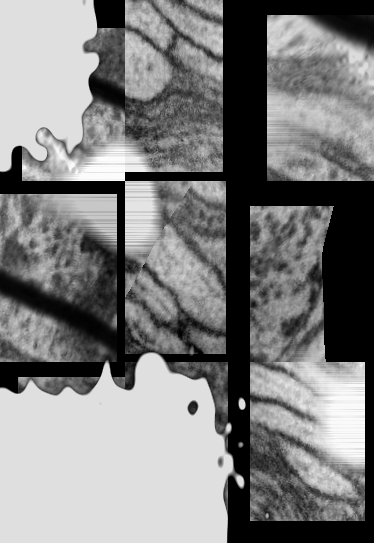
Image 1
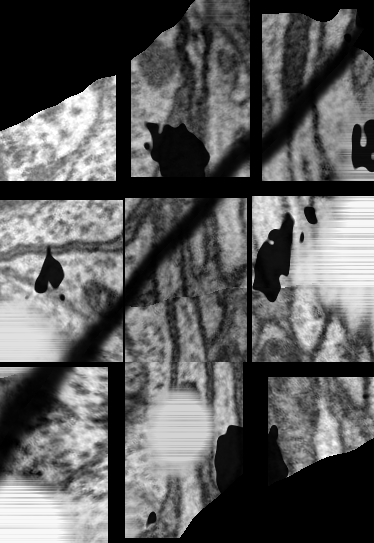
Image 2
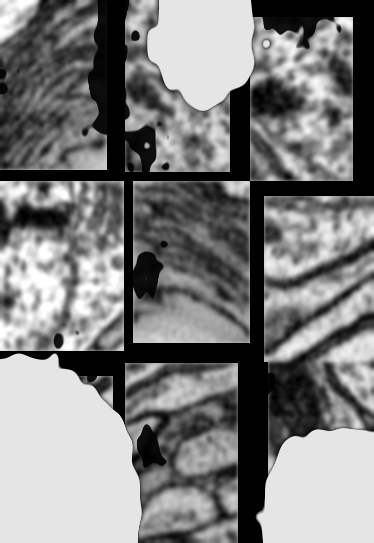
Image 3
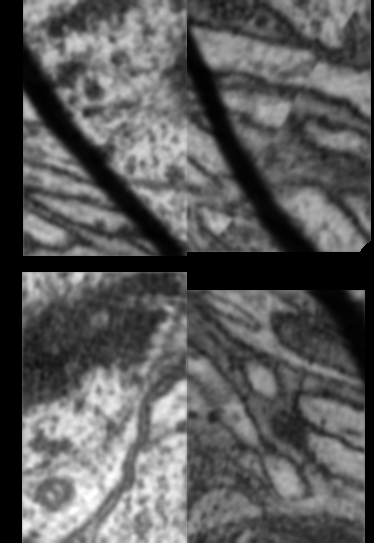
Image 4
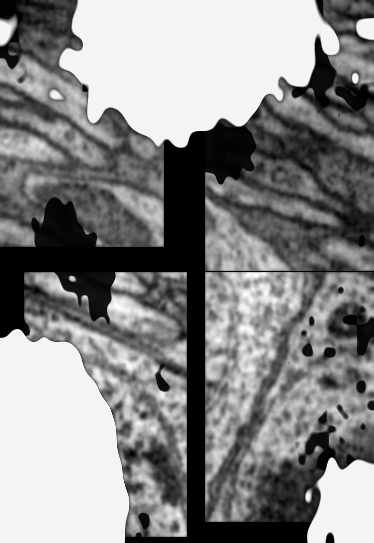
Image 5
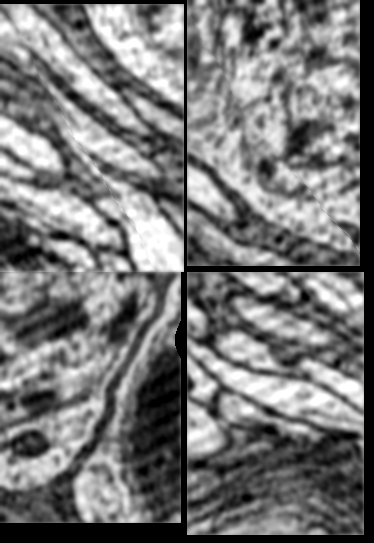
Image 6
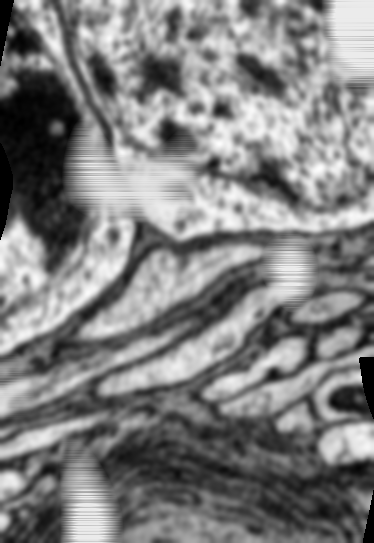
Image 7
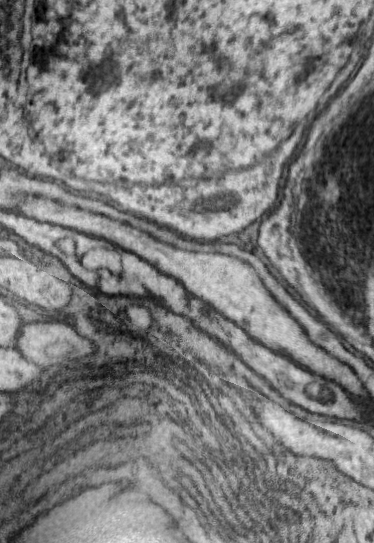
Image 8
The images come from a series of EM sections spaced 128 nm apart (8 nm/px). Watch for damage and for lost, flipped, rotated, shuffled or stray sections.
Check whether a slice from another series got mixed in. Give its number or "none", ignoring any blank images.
none

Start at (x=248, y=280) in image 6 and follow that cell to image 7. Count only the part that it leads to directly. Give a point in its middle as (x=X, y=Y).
(x=177, y=365)

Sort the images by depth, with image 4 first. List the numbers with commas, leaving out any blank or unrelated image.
4, 5, 2, 1, 6, 7, 3, 8

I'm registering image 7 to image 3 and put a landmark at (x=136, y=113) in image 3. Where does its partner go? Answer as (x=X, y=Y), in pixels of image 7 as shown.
(x=200, y=103)

